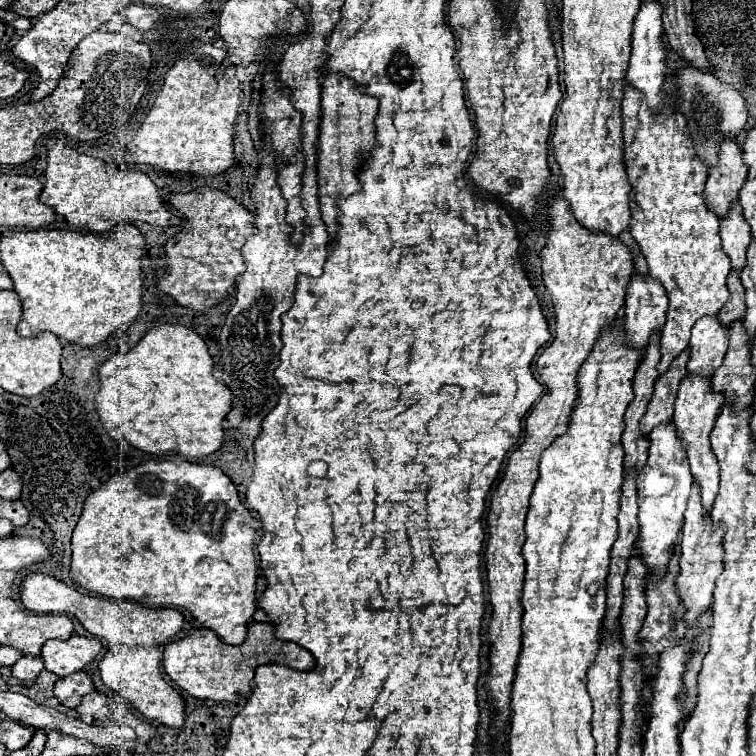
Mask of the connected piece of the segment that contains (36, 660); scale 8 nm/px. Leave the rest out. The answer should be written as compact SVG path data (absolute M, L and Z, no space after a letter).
M25 655L11 667L11 671L13 671L13 677L19 679L21 683L33 681L43 671L43 661L41 661L41 657L27 657Z

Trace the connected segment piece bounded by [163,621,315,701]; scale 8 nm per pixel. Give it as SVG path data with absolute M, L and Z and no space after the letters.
M253 621L249 625L247 639L241 645L223 643L211 629L191 629L189 635L171 641L163 647L163 667L171 681L193 697L213 701L235 701L237 697L247 695L247 687L251 687L257 665L281 663L301 671L309 671L315 665L313 655L279 655L279 651L279 639L273 635L273 627L269 623Z

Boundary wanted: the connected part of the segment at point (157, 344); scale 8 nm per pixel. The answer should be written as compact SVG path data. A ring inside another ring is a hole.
M161 325L149 329L131 351L115 355L101 365L99 385L95 409L99 421L113 439L125 439L145 453L177 453L187 459L207 457L223 443L223 419L231 411L233 395L229 387L213 377L213 359L205 341L185 325Z

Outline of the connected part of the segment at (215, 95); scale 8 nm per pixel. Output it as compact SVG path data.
M205 43L167 71L153 107L137 135L125 147L127 165L143 163L169 173L195 173L205 177L219 175L233 165L233 125L239 115L241 89L235 77L235 65L223 69L225 57L225 49Z

